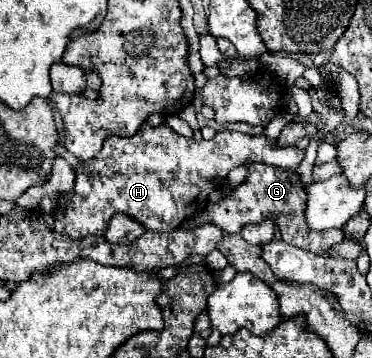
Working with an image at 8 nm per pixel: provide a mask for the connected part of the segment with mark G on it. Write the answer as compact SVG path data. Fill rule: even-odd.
M246 164L246 166L250 170L248 180L236 186L230 194L222 196L220 202L206 206L208 216L212 216L212 222L218 228L222 228L226 234L240 234L244 224L260 224L266 218L272 218L282 234L282 240L288 240L288 244L296 244L304 250L322 256L326 256L334 244L344 240L342 229L316 232L306 226L306 188L296 172L280 170L264 164Z

